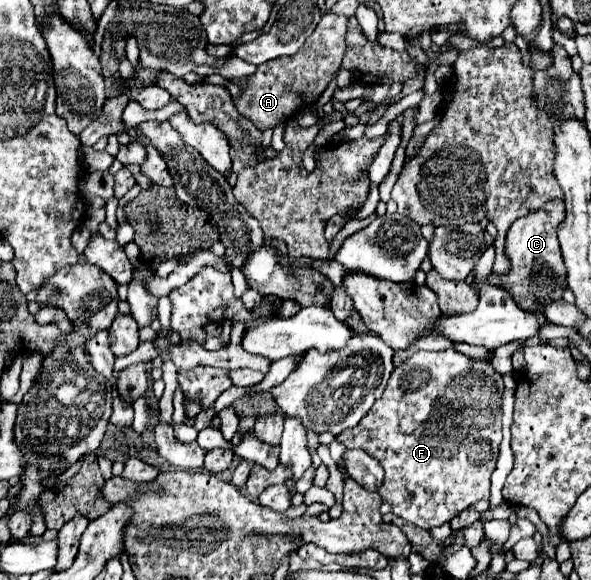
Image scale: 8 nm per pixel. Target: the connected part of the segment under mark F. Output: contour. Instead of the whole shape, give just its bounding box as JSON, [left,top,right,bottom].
[337,349,503,529]

